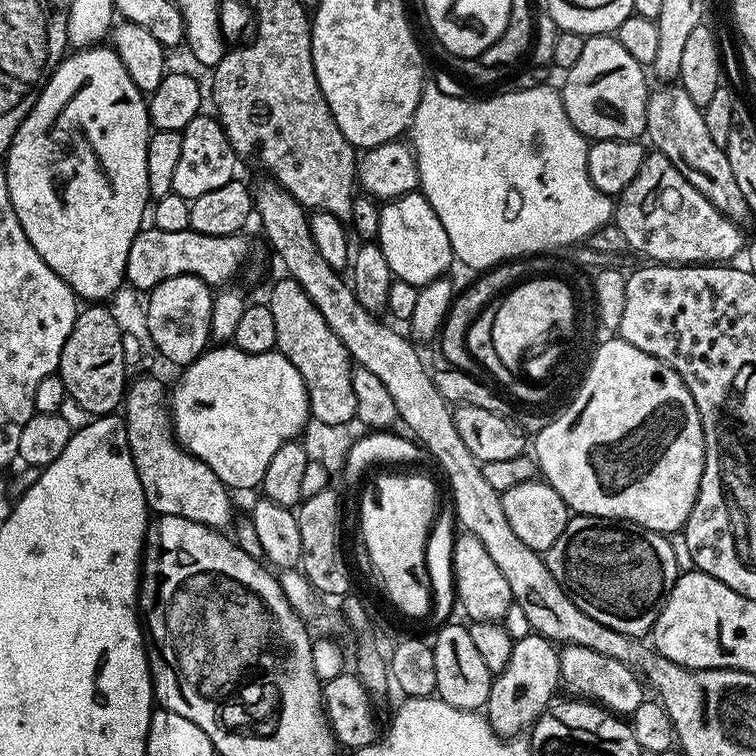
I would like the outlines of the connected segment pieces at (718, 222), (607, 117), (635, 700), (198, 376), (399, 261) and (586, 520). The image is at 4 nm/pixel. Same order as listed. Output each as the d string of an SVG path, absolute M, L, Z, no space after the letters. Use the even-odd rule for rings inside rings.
M655 150L645 155L642 170L634 174L634 182L630 182L615 201L615 224L615 231L622 240L624 235L625 242L634 251L649 256L647 259L652 262L679 262L681 265L704 264L707 260L728 262L731 256L739 252L741 255L746 244L746 237L740 233L741 225L719 212L703 194L690 186L690 182L686 182L670 158Z
M615 35L590 36L582 46L582 56L574 62L572 68L567 69L562 87L564 109L570 122L589 141L593 140L634 140L645 135L646 106L650 85L644 81L645 65L630 58L630 53L616 41Z
M583 642L575 644L566 644L559 649L560 653L560 678L563 687L569 688L569 693L575 694L580 698L587 698L589 701L595 702L616 714L631 714L634 710L638 710L638 706L646 699L646 688L642 683L641 677L636 676L629 665L616 660L615 655L599 652L596 648L587 648Z
M235 346L209 347L181 372L184 373L176 389L170 392L170 425L180 447L206 462L225 488L259 489L264 482L266 466L270 466L270 458L274 458L281 445L299 437L296 435L303 430L304 423L309 423L308 391L302 374L298 374L280 352L246 354Z
M419 191L407 192L381 207L378 243L393 277L417 286L443 277L447 273L444 271L454 264L450 238L442 222L438 222L438 214L434 214L430 202Z
M573 515L562 534L558 534L558 542L548 548L546 563L550 574L564 587L565 597L569 601L572 599L573 606L582 615L612 632L620 632L616 634L624 638L647 637L651 633L658 605L676 583L678 575L672 542L665 533L646 530L629 520L611 520L605 516Z

